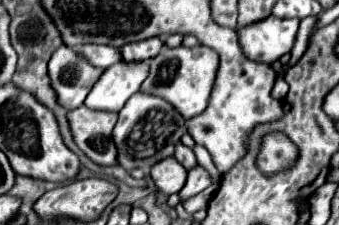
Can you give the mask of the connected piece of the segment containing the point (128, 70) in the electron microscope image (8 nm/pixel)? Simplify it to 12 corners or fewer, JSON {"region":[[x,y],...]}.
{"region":[[116,63],[84,105],[120,111],[146,79],[148,63]]}

